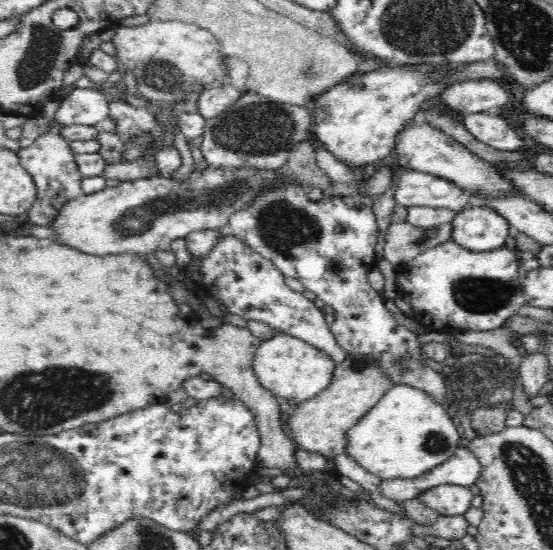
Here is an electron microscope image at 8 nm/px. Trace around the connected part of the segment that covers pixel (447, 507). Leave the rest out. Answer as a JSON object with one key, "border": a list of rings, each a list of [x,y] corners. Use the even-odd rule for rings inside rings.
{"border":[[[443,484],[428,488],[417,497],[428,508],[436,510],[444,516],[464,515],[472,506],[472,492],[468,487]]]}

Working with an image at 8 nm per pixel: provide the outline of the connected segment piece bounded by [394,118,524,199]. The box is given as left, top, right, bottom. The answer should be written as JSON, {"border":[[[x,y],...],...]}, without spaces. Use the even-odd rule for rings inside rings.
{"border":[[[418,118],[412,120],[412,123],[405,125],[405,128],[397,137],[394,152],[402,170],[425,172],[434,176],[451,180],[465,191],[478,197],[520,197],[524,196],[520,190],[516,189],[500,169],[486,162],[484,159],[476,156],[470,150],[467,150],[462,144],[447,136],[440,129],[433,127]]]}

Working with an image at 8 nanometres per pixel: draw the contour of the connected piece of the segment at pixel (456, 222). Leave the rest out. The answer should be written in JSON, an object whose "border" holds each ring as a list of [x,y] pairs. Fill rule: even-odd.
{"border":[[[470,205],[456,214],[451,223],[451,240],[474,252],[504,247],[510,225],[491,208]]]}

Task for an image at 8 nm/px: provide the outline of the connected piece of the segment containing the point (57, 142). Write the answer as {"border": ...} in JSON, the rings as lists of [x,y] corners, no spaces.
{"border":[[[46,132],[39,136],[32,146],[19,149],[17,155],[21,165],[32,175],[37,188],[37,200],[25,215],[27,223],[50,226],[64,204],[83,194],[81,184],[84,176],[77,168],[74,151],[69,141],[60,134]]]}

